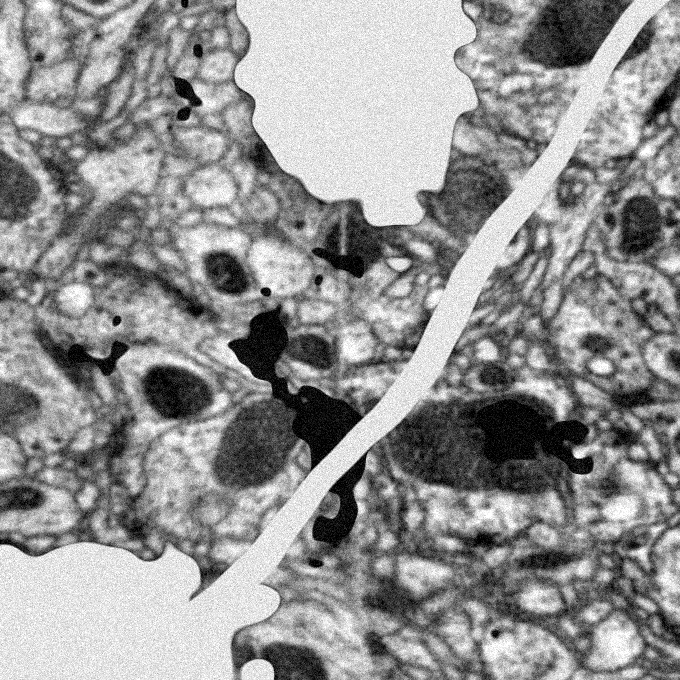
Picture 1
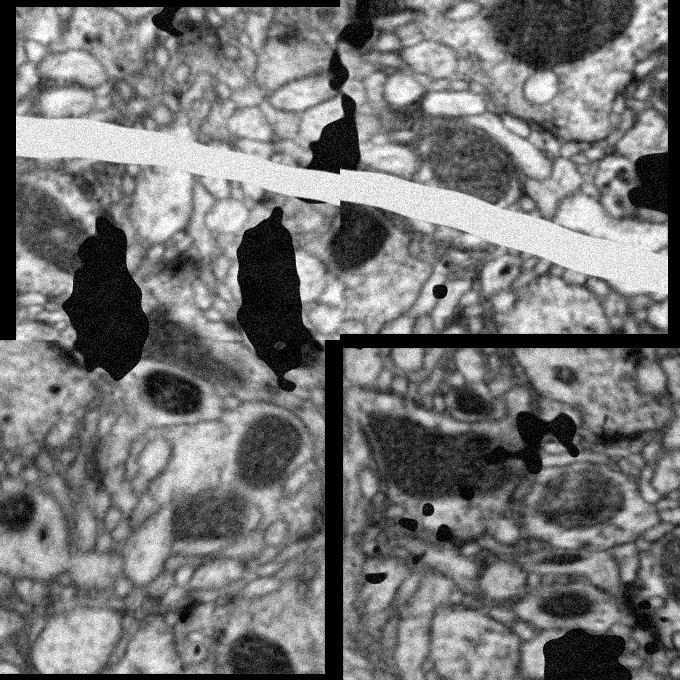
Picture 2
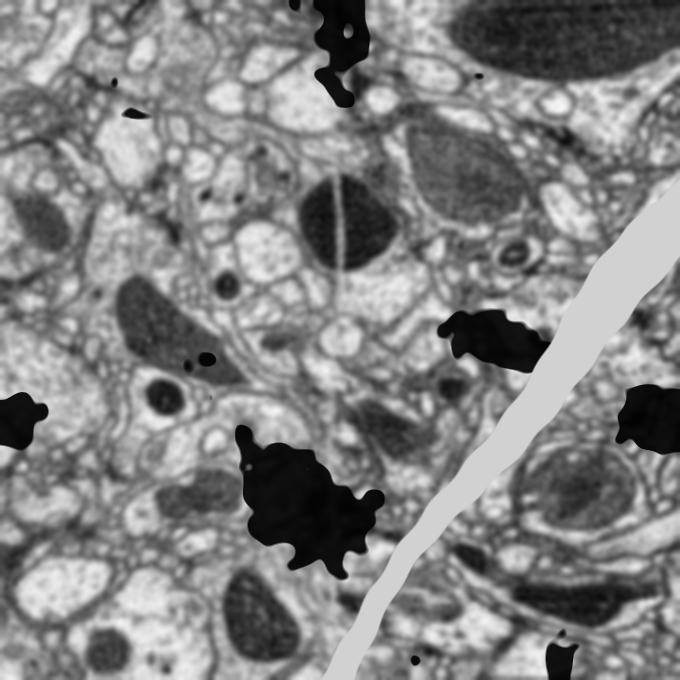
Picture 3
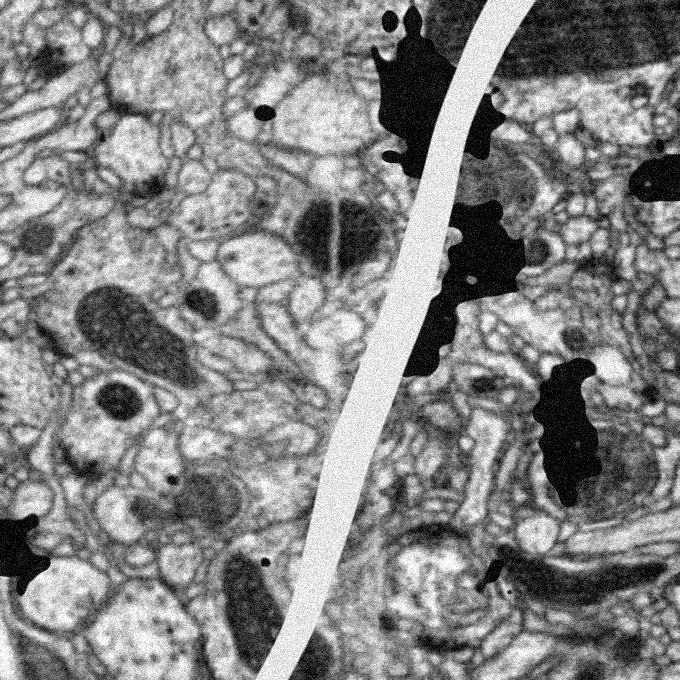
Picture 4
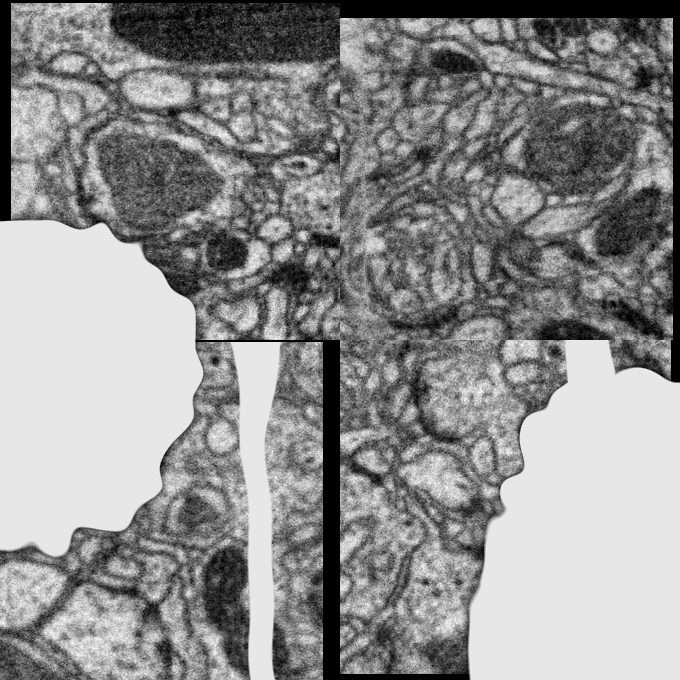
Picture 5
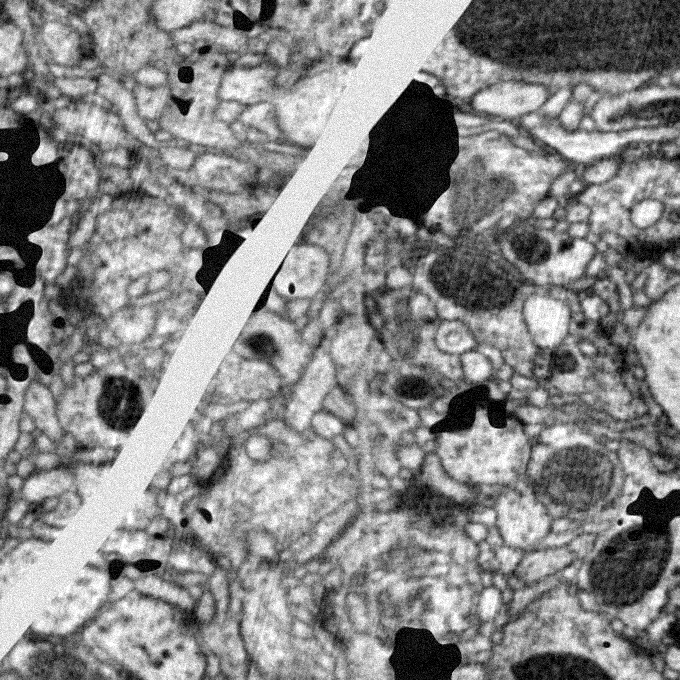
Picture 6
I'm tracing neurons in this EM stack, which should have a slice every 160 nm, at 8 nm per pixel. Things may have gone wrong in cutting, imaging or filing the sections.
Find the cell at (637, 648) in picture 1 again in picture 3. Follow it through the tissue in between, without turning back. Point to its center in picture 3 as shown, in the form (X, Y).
(538, 657)

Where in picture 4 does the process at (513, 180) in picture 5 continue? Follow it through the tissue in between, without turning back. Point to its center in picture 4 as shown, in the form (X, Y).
(539, 534)

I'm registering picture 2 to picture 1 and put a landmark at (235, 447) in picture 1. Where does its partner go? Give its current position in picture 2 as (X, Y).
(245, 456)

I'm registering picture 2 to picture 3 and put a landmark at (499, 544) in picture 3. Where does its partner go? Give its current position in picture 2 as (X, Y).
(492, 552)

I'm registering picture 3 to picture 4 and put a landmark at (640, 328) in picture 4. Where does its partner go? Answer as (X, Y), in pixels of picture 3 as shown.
(648, 359)

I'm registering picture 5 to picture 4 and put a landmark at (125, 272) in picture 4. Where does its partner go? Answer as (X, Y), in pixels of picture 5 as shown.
(458, 607)

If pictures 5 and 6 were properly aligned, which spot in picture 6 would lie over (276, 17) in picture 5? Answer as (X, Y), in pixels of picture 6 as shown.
(612, 29)

